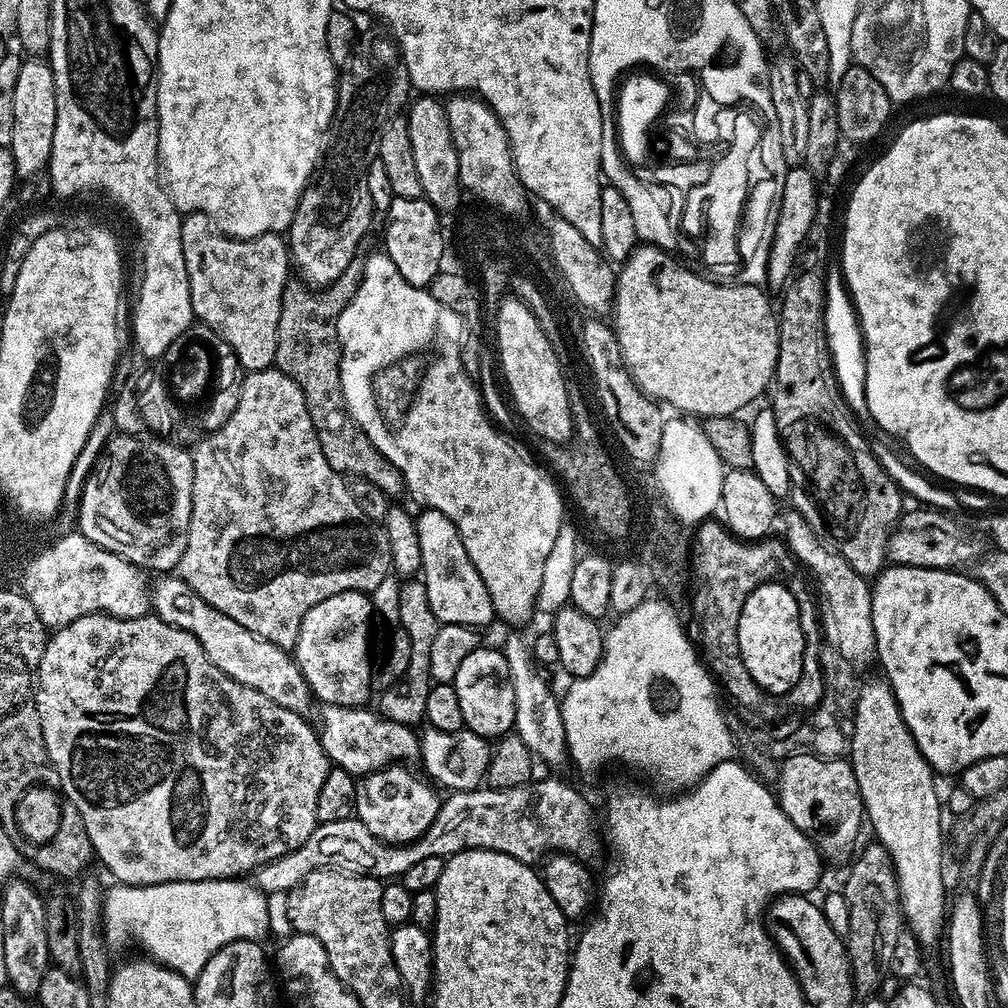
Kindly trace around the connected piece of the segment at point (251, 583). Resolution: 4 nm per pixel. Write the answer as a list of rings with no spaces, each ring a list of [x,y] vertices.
[[[273,366],[261,372],[248,372],[240,380],[240,397],[238,406],[234,406],[234,414],[218,430],[207,433],[197,448],[191,449],[192,465],[194,466],[194,486],[192,487],[192,509],[190,510],[190,526],[186,534],[184,548],[180,552],[178,575],[190,586],[194,594],[201,596],[214,610],[222,610],[226,618],[234,618],[246,630],[274,642],[274,646],[285,650],[295,649],[298,642],[298,630],[302,626],[302,618],[318,602],[326,602],[326,598],[334,598],[334,594],[343,592],[363,592],[370,594],[384,578],[390,574],[390,546],[379,523],[372,521],[354,502],[348,489],[348,480],[339,472],[335,472],[326,462],[326,454],[322,454],[322,446],[318,442],[318,434],[314,422],[310,418],[310,410],[306,410],[306,398],[285,372]]]

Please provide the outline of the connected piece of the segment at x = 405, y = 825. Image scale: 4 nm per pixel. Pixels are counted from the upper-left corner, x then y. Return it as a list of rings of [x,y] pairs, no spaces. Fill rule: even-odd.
[[[411,767],[380,768],[377,772],[368,773],[356,786],[355,819],[363,822],[366,830],[370,830],[370,834],[374,834],[380,840],[385,840],[388,844],[409,844],[410,841],[417,840],[430,826],[430,822],[434,822],[442,803],[441,797],[436,797],[437,789],[423,775],[415,776],[408,768]]]

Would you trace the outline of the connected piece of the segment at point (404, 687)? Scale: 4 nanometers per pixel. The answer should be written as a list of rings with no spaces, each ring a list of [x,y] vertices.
[[[408,578],[399,585],[398,618],[399,627],[406,630],[410,638],[410,662],[406,666],[404,675],[394,681],[390,687],[379,693],[380,705],[378,711],[387,720],[399,724],[416,726],[421,723],[426,714],[426,694],[430,694],[433,678],[430,672],[430,644],[432,643],[438,621],[434,618],[434,610],[430,610],[430,598],[426,598],[426,586],[423,579]]]

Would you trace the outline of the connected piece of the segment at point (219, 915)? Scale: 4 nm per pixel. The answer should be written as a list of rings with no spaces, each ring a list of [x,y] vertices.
[[[233,878],[230,880],[203,880],[202,882],[186,882],[179,880],[178,882],[162,882],[161,884],[151,884],[150,886],[130,886],[129,884],[113,883],[103,893],[103,934],[104,939],[109,945],[124,944],[127,940],[137,940],[145,957],[151,958],[158,964],[164,964],[170,970],[174,970],[178,974],[185,976],[190,982],[195,981],[196,977],[202,974],[202,970],[206,966],[206,962],[210,962],[210,958],[215,954],[223,944],[229,944],[234,940],[255,940],[263,941],[263,936],[269,935],[268,930],[268,897],[256,887],[255,883],[249,882],[244,878]]]

